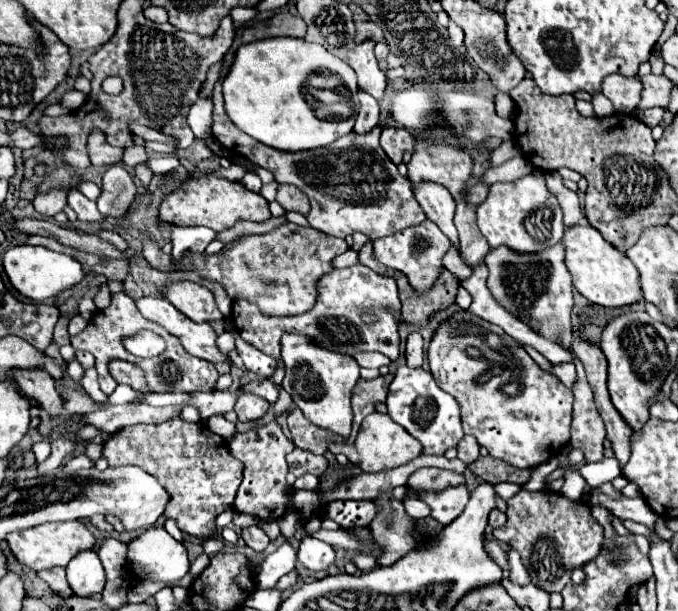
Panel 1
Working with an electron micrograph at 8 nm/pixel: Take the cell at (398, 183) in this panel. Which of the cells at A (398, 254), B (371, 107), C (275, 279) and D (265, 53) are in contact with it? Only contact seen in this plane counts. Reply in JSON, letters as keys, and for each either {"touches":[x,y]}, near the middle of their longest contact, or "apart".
{"A":{"touches":[400,231]},"B":{"touches":[364,133]},"C":{"touches":[325,233]},"D":{"touches":[264,143]}}

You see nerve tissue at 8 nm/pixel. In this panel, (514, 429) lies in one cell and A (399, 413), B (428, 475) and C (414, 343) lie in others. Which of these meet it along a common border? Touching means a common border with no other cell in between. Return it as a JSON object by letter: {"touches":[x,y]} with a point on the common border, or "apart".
{"A":{"touches":[451,395]},"B":"apart","C":{"touches":[425,353]}}

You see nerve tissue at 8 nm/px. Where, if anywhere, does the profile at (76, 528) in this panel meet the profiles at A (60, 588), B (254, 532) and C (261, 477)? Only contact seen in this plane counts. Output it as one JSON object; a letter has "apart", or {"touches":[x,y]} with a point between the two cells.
{"A":{"touches":[50,567]},"B":"apart","C":"apart"}

